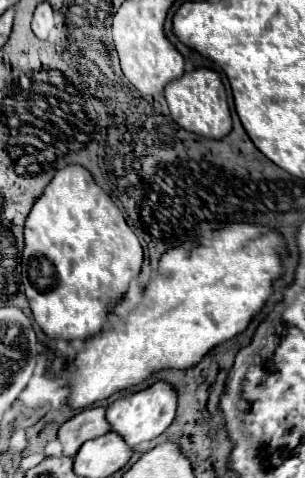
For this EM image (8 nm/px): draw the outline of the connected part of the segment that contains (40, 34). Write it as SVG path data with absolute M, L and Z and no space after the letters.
M42 1L42 3L38 3L38 7L34 11L32 31L38 39L48 39L52 29L54 29L54 11L48 1Z

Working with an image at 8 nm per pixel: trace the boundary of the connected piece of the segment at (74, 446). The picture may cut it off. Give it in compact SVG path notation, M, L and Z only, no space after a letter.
M90 407L90 409L82 409L70 421L64 423L58 429L58 441L62 443L62 455L74 457L78 449L82 447L82 443L108 433L110 425L104 413L106 413L104 407Z

